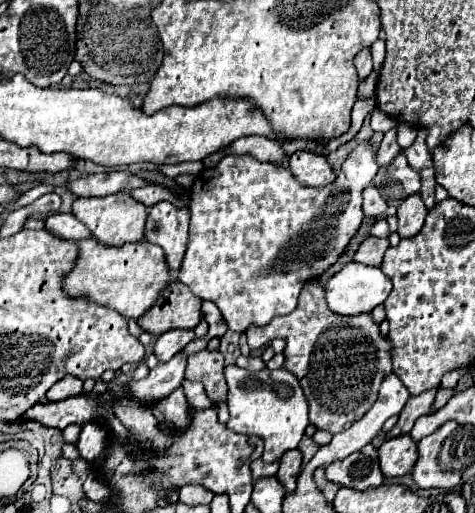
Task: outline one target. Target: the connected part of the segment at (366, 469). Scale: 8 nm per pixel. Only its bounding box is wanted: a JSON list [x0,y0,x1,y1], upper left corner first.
[326,444,384,490]

